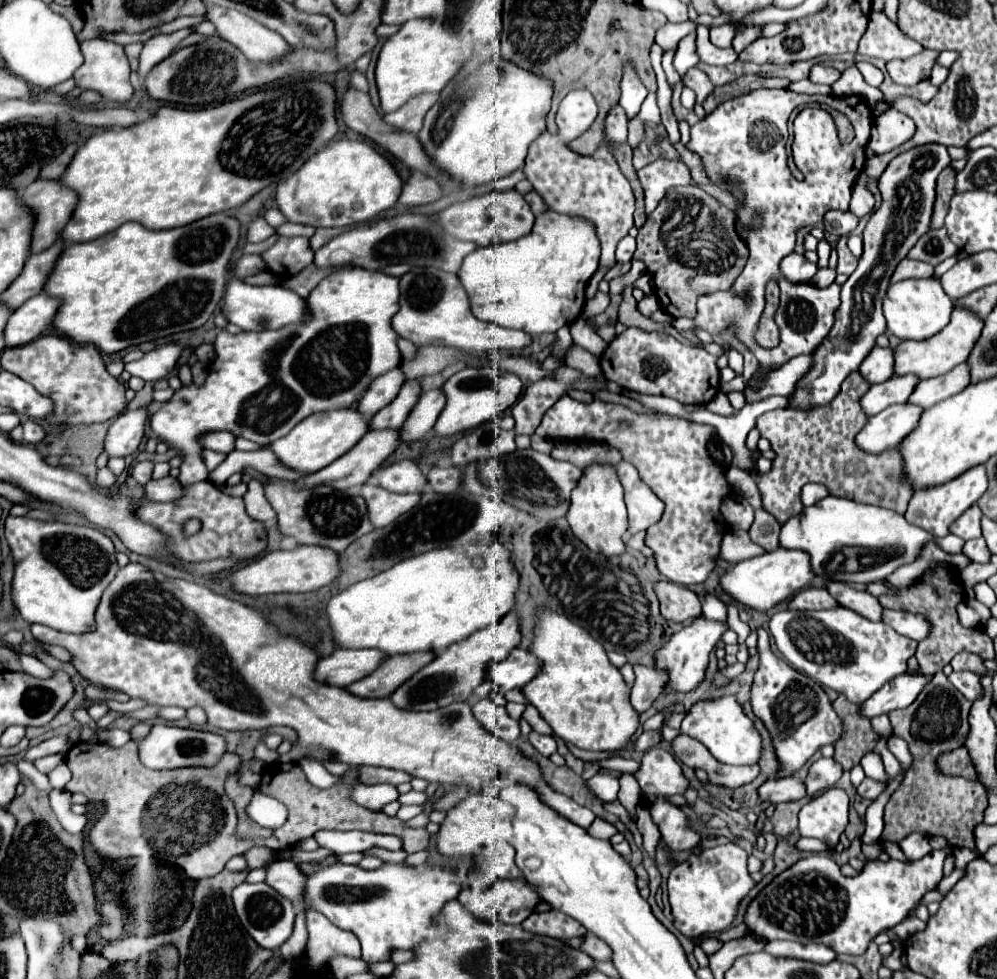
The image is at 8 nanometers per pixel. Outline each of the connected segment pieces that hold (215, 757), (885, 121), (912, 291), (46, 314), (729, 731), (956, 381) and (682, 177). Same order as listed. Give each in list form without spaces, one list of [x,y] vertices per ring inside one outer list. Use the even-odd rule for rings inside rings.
[[[153,725],[147,739],[139,743],[139,759],[149,769],[179,769],[179,767],[215,767],[227,753],[227,741],[221,735],[167,725]]]
[[[891,109],[873,121],[869,149],[873,153],[887,153],[905,143],[915,133],[915,124],[907,115]]]
[[[907,279],[889,287],[883,301],[883,315],[887,319],[887,331],[899,339],[927,339],[939,333],[951,317],[953,301],[943,291],[937,279]]]
[[[39,293],[15,309],[5,325],[3,337],[7,347],[25,345],[41,335],[45,327],[51,325],[51,319],[59,307],[59,301],[47,293]]]
[[[723,695],[717,699],[697,701],[687,711],[681,723],[681,733],[701,741],[717,761],[727,765],[753,765],[759,761],[763,751],[761,735],[753,727],[753,721],[743,713],[743,707],[739,705],[735,695]]]
[[[965,363],[957,365],[949,373],[941,377],[933,377],[929,381],[919,381],[907,403],[919,405],[921,409],[929,409],[935,403],[963,391],[969,385],[969,367]]]
[[[657,159],[649,163],[647,167],[637,171],[637,177],[645,191],[645,213],[647,215],[657,207],[661,197],[665,197],[665,191],[677,185],[691,183],[687,165],[683,161],[667,161],[667,159]]]

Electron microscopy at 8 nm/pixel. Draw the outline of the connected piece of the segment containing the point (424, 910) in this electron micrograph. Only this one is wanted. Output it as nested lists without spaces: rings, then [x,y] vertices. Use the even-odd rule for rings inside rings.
[[[333,863],[305,877],[301,909],[319,911],[333,925],[357,933],[363,961],[389,961],[393,949],[413,949],[413,945],[423,941],[435,913],[457,897],[463,883],[463,875],[441,867],[421,871],[417,867],[385,863],[381,869],[363,871],[359,865]]]

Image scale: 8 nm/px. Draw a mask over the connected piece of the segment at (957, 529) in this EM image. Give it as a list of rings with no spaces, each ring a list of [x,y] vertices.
[[[977,505],[969,507],[953,525],[951,525],[951,533],[957,533],[957,537],[969,541],[969,539],[977,539],[981,537],[981,509]]]

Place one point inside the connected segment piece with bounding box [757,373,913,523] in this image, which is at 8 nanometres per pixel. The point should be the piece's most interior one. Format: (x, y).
(817, 447)

